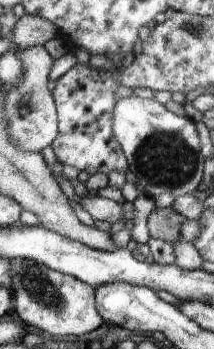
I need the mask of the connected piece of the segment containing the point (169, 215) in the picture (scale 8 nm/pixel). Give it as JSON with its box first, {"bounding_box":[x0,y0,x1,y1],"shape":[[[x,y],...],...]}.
{"bounding_box":[147,207,187,244],"shape":[[[173,207],[153,209],[147,221],[150,238],[174,244],[182,236],[180,226],[185,220],[187,219]]]}

